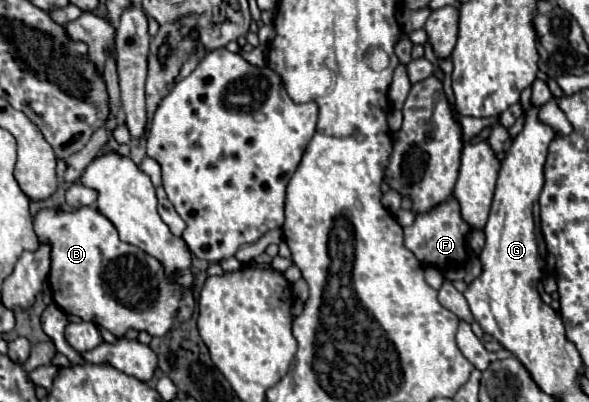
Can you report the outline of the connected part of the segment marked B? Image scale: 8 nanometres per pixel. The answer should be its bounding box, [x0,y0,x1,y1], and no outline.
[34,209,192,339]

